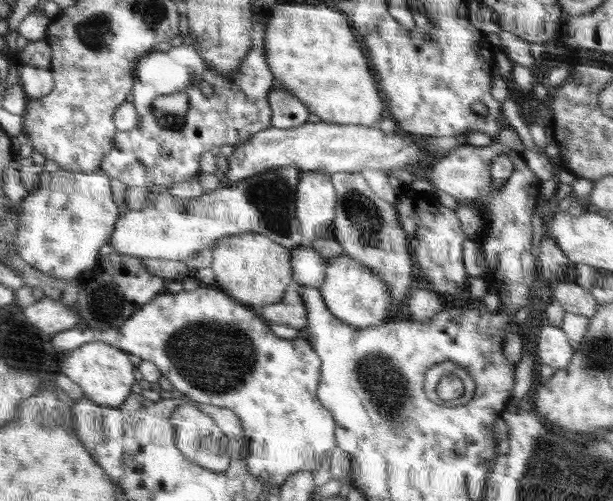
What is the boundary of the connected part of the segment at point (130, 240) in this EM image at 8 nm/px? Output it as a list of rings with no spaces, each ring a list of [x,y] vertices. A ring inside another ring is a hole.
[[[295,165],[275,167],[264,173],[252,175],[246,180],[240,180],[236,184],[230,184],[226,188],[218,187],[213,192],[190,199],[189,202],[168,196],[168,188],[163,188],[157,194],[152,193],[148,196],[150,206],[146,206],[144,210],[128,209],[125,214],[120,214],[108,243],[118,254],[184,261],[199,250],[208,248],[212,251],[217,245],[217,240],[224,236],[254,232],[267,236],[280,246],[293,249],[305,243],[295,214],[298,182],[303,172]]]

